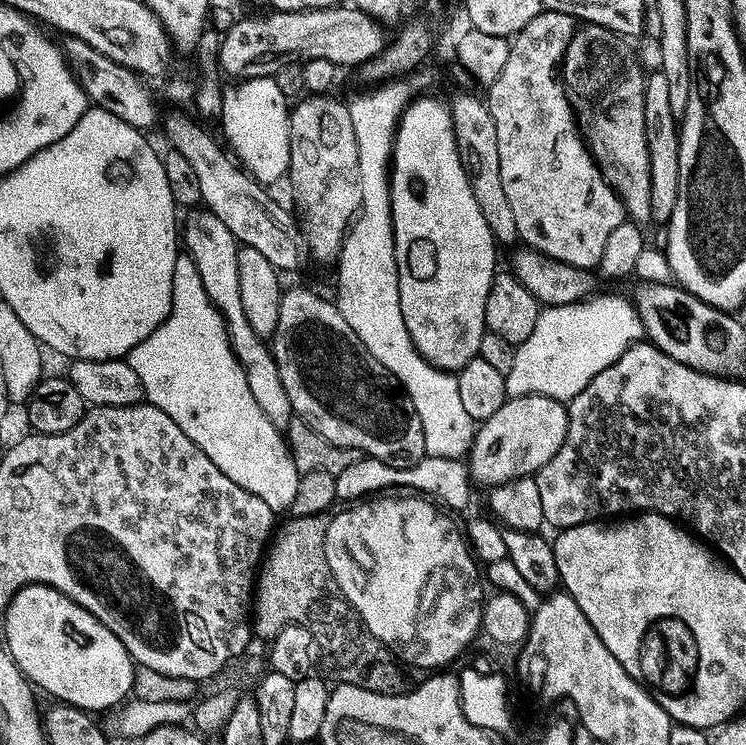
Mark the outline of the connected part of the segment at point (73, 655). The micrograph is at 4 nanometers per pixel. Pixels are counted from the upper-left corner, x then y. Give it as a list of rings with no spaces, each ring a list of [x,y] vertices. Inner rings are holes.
[[[30,584],[12,599],[3,620],[4,636],[8,639],[6,647],[12,661],[22,670],[29,684],[41,693],[44,691],[46,695],[53,696],[61,705],[97,714],[107,708],[116,708],[120,703],[123,705],[133,695],[138,668],[126,646],[122,646],[122,642],[118,642],[118,638],[110,634],[94,614],[82,610],[82,606],[66,598],[66,594],[47,588],[45,584]]]

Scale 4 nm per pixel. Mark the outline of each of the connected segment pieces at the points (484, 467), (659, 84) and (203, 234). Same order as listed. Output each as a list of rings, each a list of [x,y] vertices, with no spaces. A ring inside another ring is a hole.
[[[545,396],[510,398],[475,433],[470,453],[471,479],[479,487],[481,484],[485,490],[491,490],[512,480],[535,477],[562,450],[567,437],[568,410],[561,401]]]
[[[660,70],[647,77],[646,130],[648,149],[651,156],[651,212],[655,223],[666,224],[674,214],[681,186],[680,145],[678,120],[669,101],[669,83]]]
[[[196,210],[191,215],[193,216],[189,218],[188,225],[183,225],[182,228],[183,247],[186,249],[187,255],[191,256],[194,266],[198,266],[198,274],[202,274],[202,286],[206,286],[206,294],[210,294],[214,306],[224,315],[224,320],[228,324],[228,337],[232,343],[232,349],[246,374],[246,382],[250,382],[250,394],[254,394],[254,402],[258,402],[258,406],[262,406],[262,414],[266,414],[266,418],[270,418],[270,422],[281,434],[287,433],[294,419],[294,413],[290,406],[290,394],[286,394],[286,386],[282,386],[282,374],[278,374],[278,362],[272,356],[271,347],[266,343],[265,337],[254,332],[249,319],[246,318],[245,307],[242,306],[241,283],[238,280],[238,258],[241,245],[234,238],[234,234],[230,234],[230,230],[226,230],[222,218],[218,218],[214,213],[207,210]]]

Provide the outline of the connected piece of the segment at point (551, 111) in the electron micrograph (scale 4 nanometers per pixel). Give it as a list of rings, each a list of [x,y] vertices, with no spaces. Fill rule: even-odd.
[[[541,11],[540,16],[511,41],[509,62],[501,77],[487,89],[486,103],[498,130],[502,186],[506,186],[506,198],[510,198],[510,210],[514,210],[520,240],[529,249],[560,264],[590,272],[599,267],[607,239],[626,222],[626,213],[623,201],[606,183],[588,151],[564,91],[564,55],[577,31],[578,21],[574,17]]]

